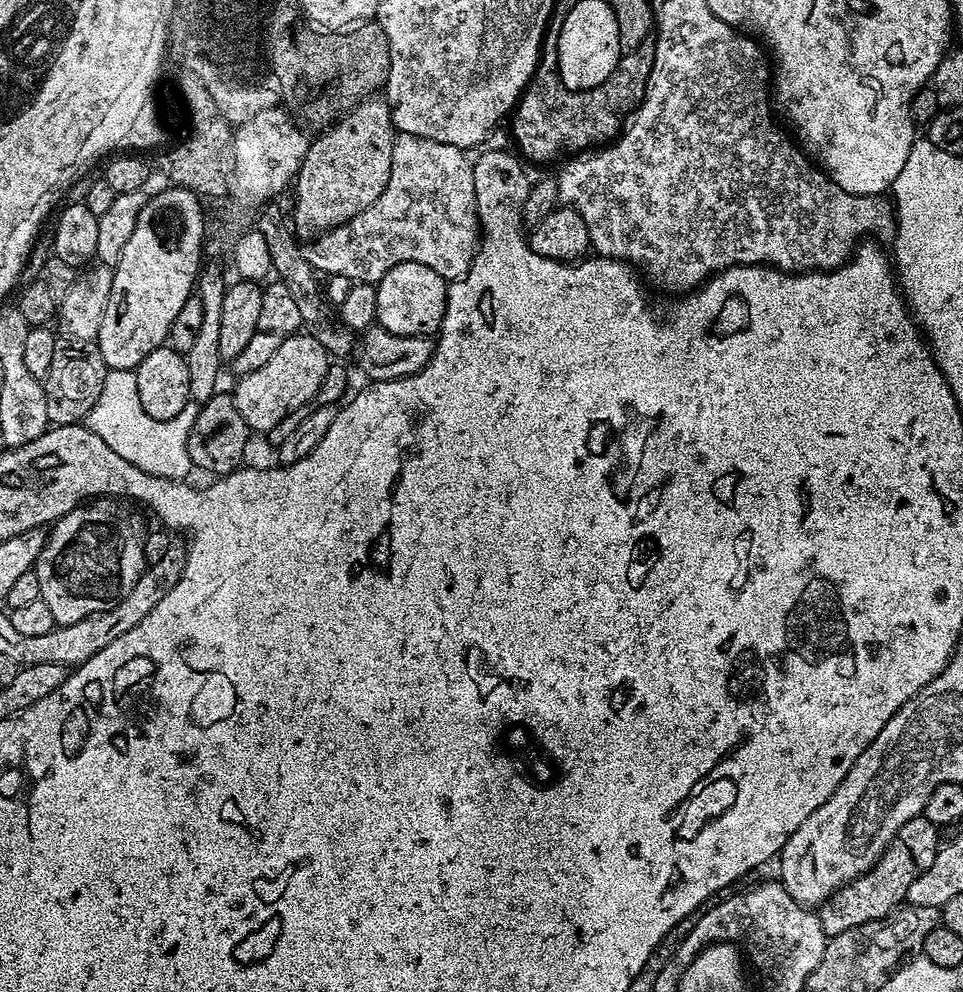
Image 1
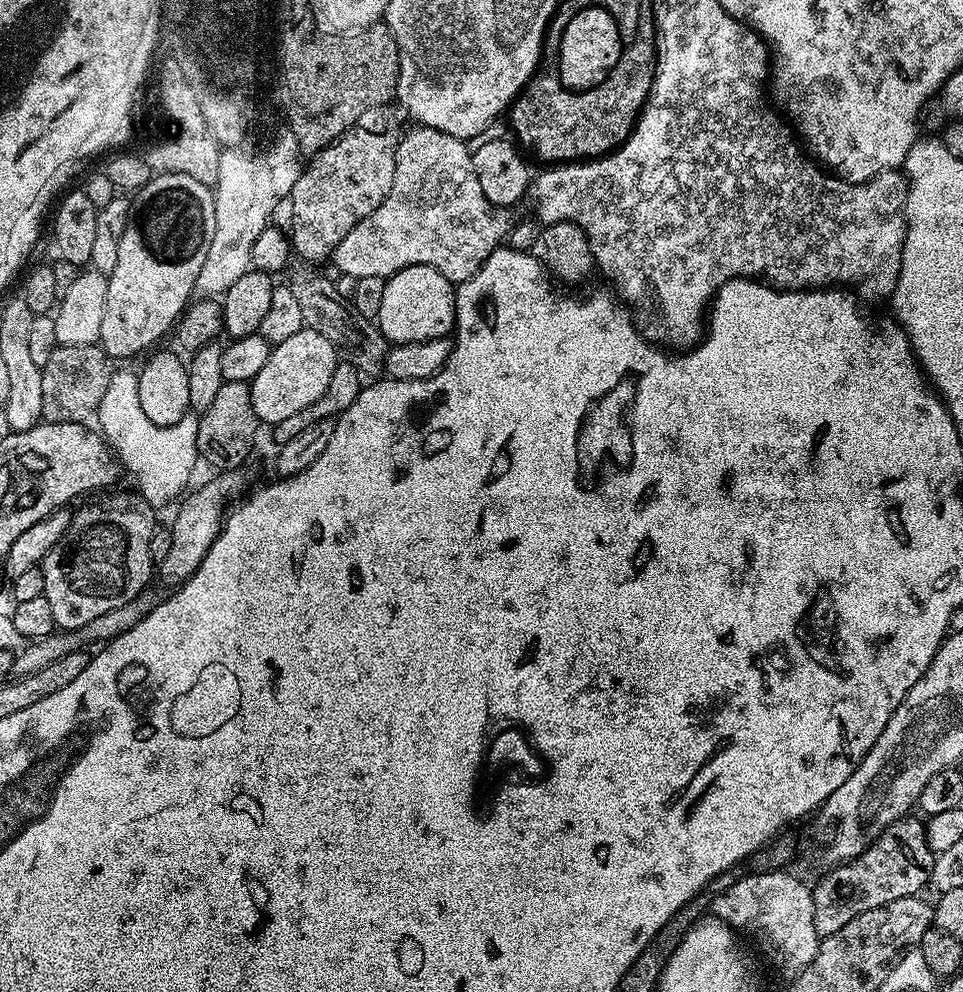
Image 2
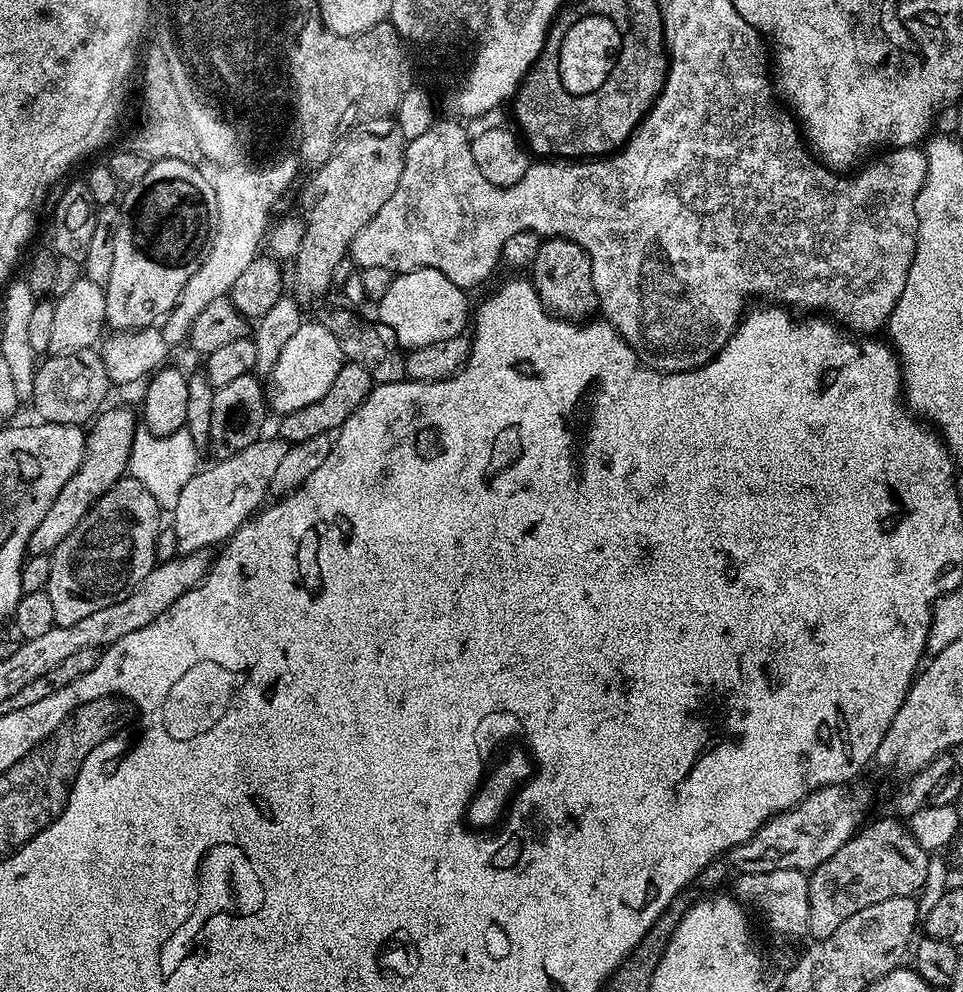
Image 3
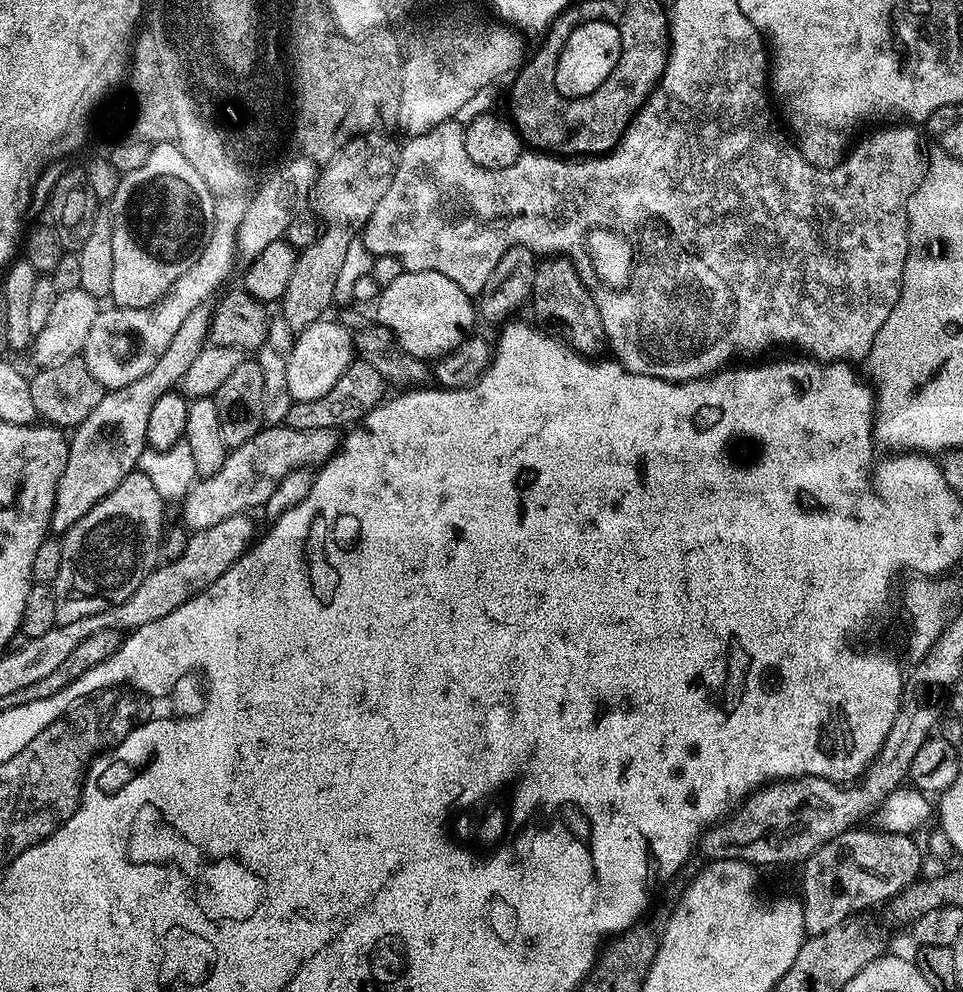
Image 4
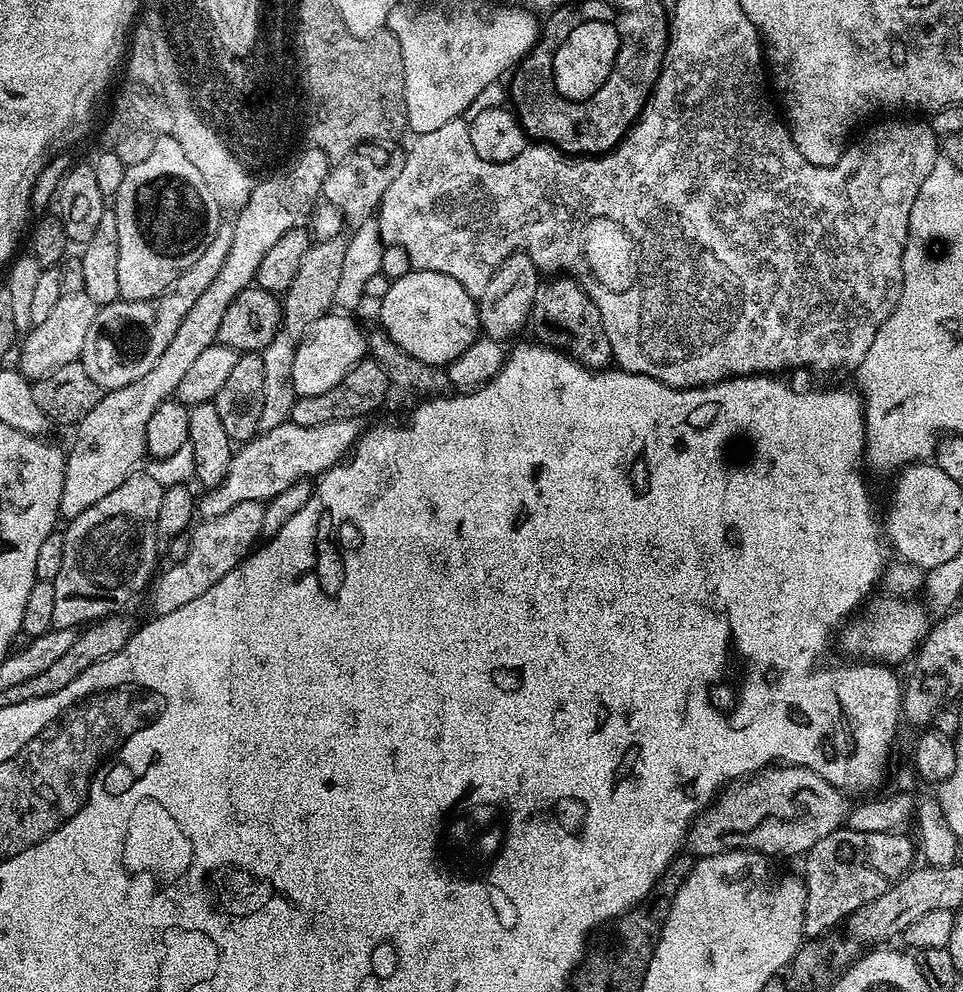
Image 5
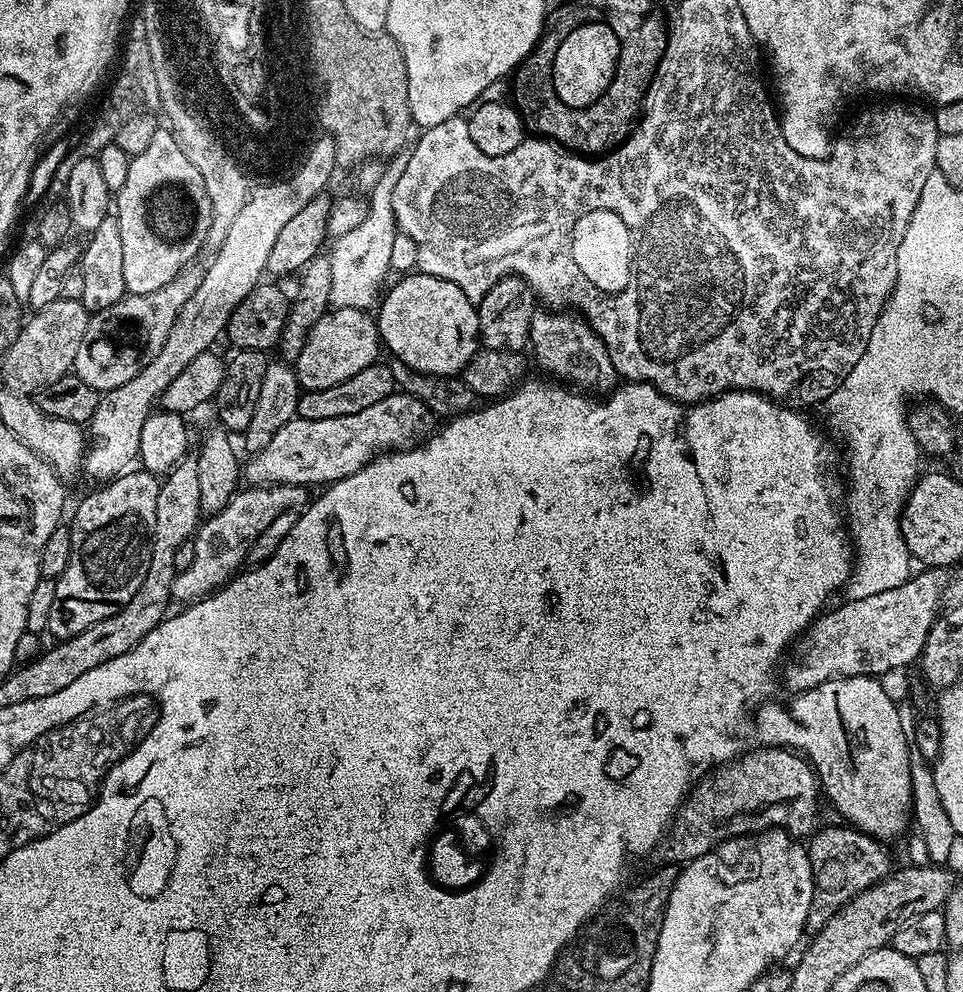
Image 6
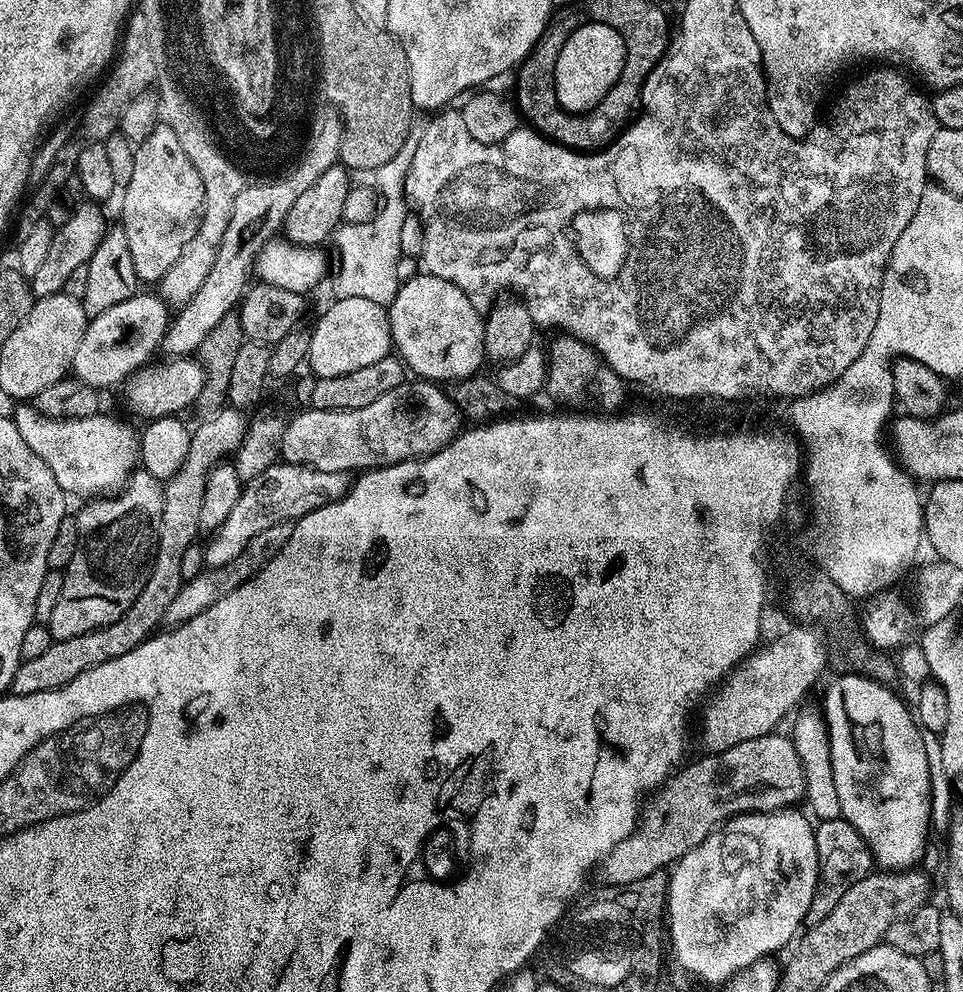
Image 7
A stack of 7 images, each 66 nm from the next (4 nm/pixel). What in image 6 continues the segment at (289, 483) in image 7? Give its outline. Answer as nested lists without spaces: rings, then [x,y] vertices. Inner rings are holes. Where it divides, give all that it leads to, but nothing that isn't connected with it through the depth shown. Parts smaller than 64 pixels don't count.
[[[299,484],[241,487],[221,512],[207,517],[197,528],[192,540],[194,558],[190,558],[190,566],[186,566],[186,570],[177,572],[173,578],[171,599],[195,602],[227,584],[237,571],[236,560],[243,561],[247,557],[258,534],[262,534],[262,530],[266,530],[266,526],[270,526],[278,514],[303,509],[310,500],[308,492],[307,487]]]

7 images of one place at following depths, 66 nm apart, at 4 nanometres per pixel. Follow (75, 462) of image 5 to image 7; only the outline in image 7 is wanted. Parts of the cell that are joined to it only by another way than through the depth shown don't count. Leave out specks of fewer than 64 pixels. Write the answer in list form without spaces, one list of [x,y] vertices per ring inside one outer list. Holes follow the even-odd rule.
[[[331,127],[323,131],[316,143],[307,163],[299,167],[290,177],[269,184],[250,186],[243,189],[238,198],[234,198],[234,211],[230,213],[230,222],[226,226],[226,234],[222,234],[222,246],[218,246],[218,258],[214,258],[214,266],[210,266],[210,274],[199,287],[198,292],[190,298],[180,312],[171,317],[168,330],[164,333],[162,352],[168,358],[188,358],[200,349],[206,340],[206,334],[222,322],[222,318],[233,315],[234,309],[244,299],[244,293],[250,287],[256,267],[256,255],[260,253],[268,241],[283,229],[286,214],[290,214],[290,206],[305,191],[326,174],[326,170],[337,167],[340,152],[337,149],[340,132]]]

